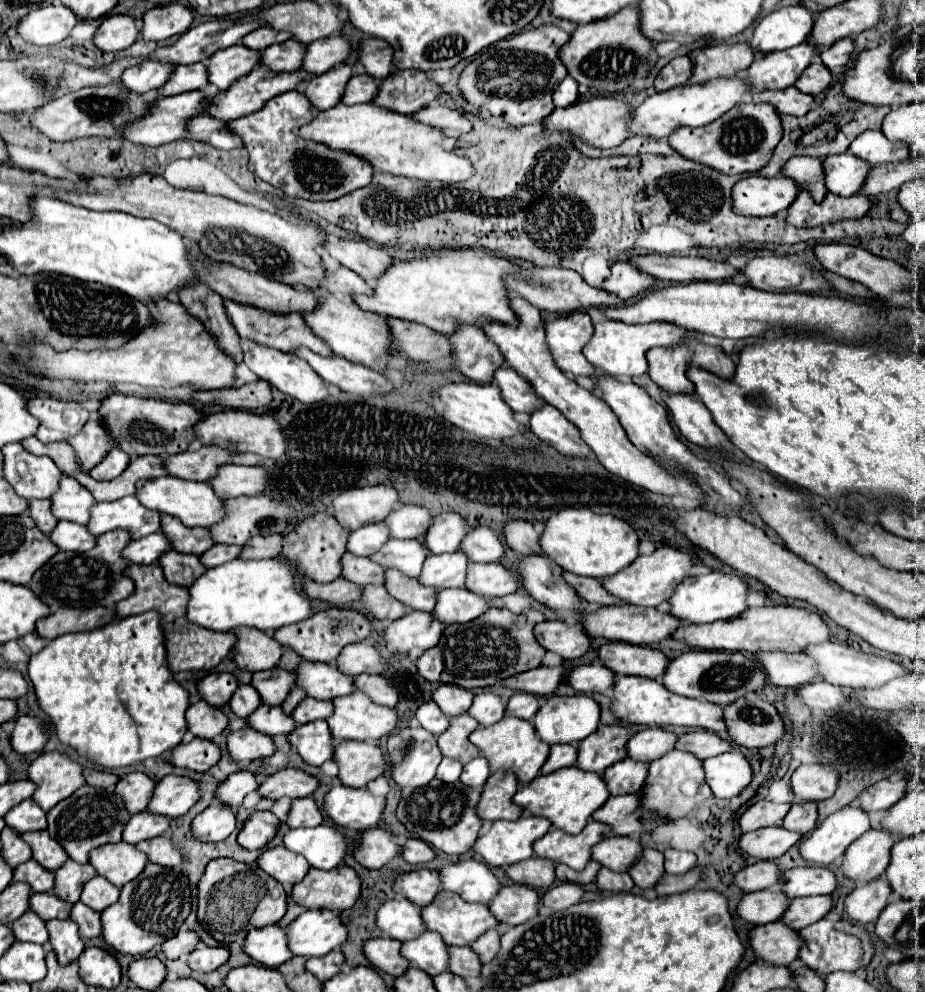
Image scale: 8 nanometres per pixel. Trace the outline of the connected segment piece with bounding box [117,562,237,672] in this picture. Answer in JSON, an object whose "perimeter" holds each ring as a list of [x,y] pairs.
{"perimeter":[[[155,562],[149,566],[141,564],[131,564],[127,570],[127,576],[135,582],[135,592],[117,604],[117,618],[127,618],[133,614],[143,614],[149,610],[155,610],[163,618],[163,630],[165,630],[165,640],[167,640],[167,658],[169,658],[169,668],[173,672],[183,672],[183,670],[213,670],[223,658],[231,654],[235,648],[237,636],[233,632],[215,632],[201,628],[199,624],[193,624],[187,620],[187,602],[189,602],[189,592],[185,586],[175,586],[165,580],[163,568]]]}

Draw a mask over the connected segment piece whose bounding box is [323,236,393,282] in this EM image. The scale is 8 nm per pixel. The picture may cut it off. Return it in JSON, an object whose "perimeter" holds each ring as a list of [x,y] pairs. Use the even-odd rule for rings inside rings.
{"perimeter":[[[327,236],[323,246],[339,264],[357,272],[367,282],[375,280],[375,276],[379,276],[379,272],[383,272],[385,264],[387,262],[391,264],[391,260],[393,260],[387,254],[387,250],[375,248],[363,240],[341,240],[341,238]]]}

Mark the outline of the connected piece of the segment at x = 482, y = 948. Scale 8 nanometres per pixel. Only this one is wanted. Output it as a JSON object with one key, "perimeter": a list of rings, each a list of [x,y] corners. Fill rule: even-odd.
{"perimeter":[[[497,930],[485,932],[479,940],[475,940],[475,944],[471,944],[471,948],[479,954],[479,958],[481,958],[483,964],[489,964],[489,962],[499,954],[499,948],[501,948],[501,936],[499,936]]]}

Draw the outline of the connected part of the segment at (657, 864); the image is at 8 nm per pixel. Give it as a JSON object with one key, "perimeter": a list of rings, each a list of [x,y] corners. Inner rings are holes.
{"perimeter":[[[645,848],[643,852],[643,860],[639,860],[637,864],[633,864],[633,868],[629,870],[629,876],[633,878],[633,882],[647,890],[647,888],[655,888],[655,884],[661,880],[661,876],[665,874],[665,866],[663,866],[665,858],[659,850],[653,848]]]}

